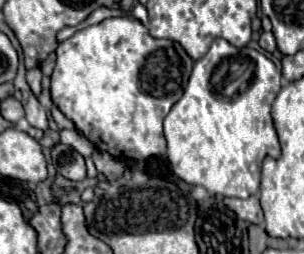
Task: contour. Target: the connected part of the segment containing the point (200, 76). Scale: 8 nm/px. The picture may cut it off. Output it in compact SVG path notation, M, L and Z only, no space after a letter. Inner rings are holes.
M227 40L213 42L209 52L195 62L189 84L181 100L167 114L163 128L167 138L167 158L173 172L193 186L203 186L213 196L249 198L257 194L261 180L261 162L265 156L281 154L275 126L271 120L271 104L281 90L281 72L275 64L253 48L235 48Z

